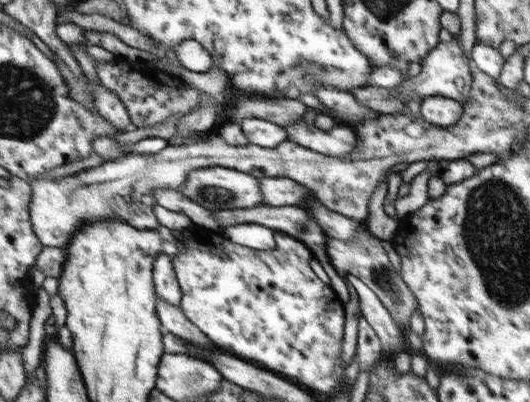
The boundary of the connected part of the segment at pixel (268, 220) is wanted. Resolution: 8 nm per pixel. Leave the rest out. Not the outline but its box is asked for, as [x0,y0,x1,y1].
[215,203,352,305]

